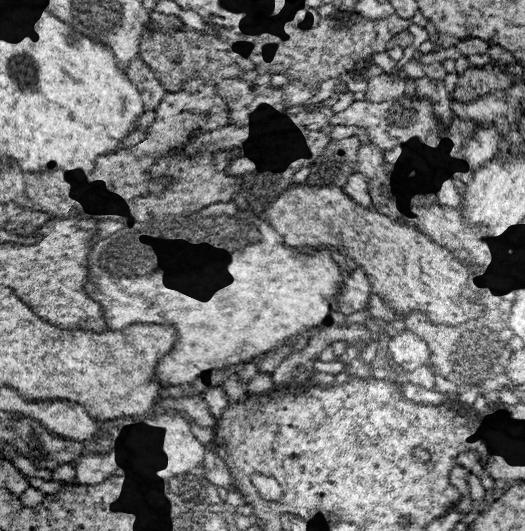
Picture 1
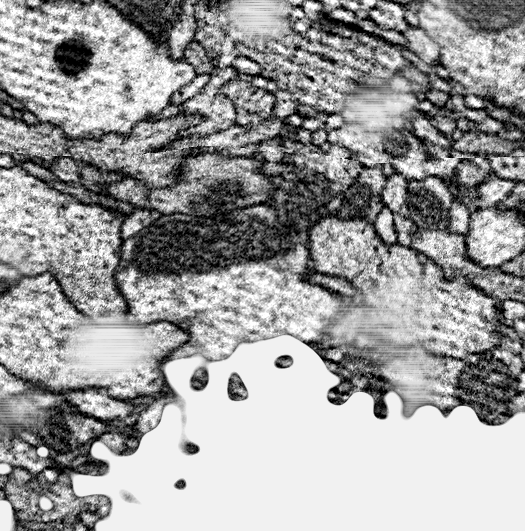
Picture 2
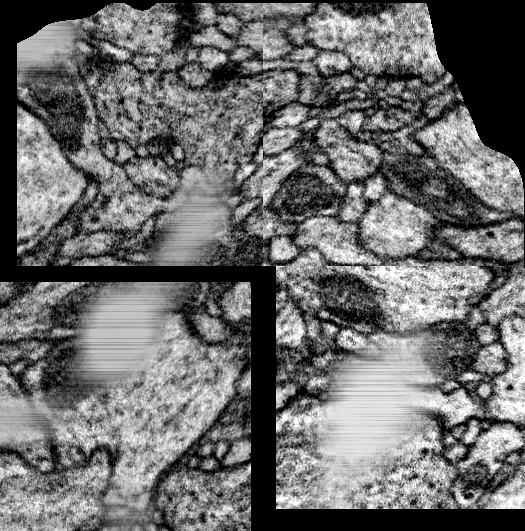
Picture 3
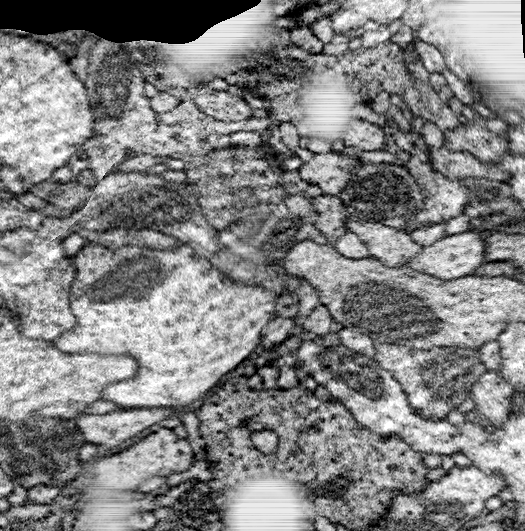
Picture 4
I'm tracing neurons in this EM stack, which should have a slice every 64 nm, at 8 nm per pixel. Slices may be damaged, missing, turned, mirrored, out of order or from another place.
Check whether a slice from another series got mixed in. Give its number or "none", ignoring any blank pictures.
none

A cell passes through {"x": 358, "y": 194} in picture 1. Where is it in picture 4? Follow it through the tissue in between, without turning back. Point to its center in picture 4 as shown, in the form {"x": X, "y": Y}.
{"x": 349, "y": 246}

